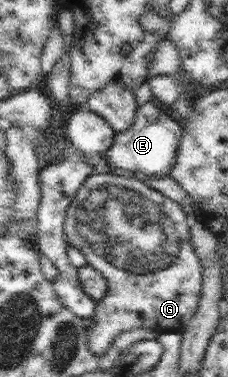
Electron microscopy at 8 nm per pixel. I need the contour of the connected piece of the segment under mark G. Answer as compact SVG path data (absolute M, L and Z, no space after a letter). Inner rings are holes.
M92 172L81 185L66 210L64 233L70 251L78 248L86 256L86 262L107 279L107 295L96 303L91 318L93 325L88 333L88 347L92 353L102 355L120 332L141 325L159 333L183 332L197 310L203 290L203 267L194 251L190 222L178 202L135 176L126 178Z

